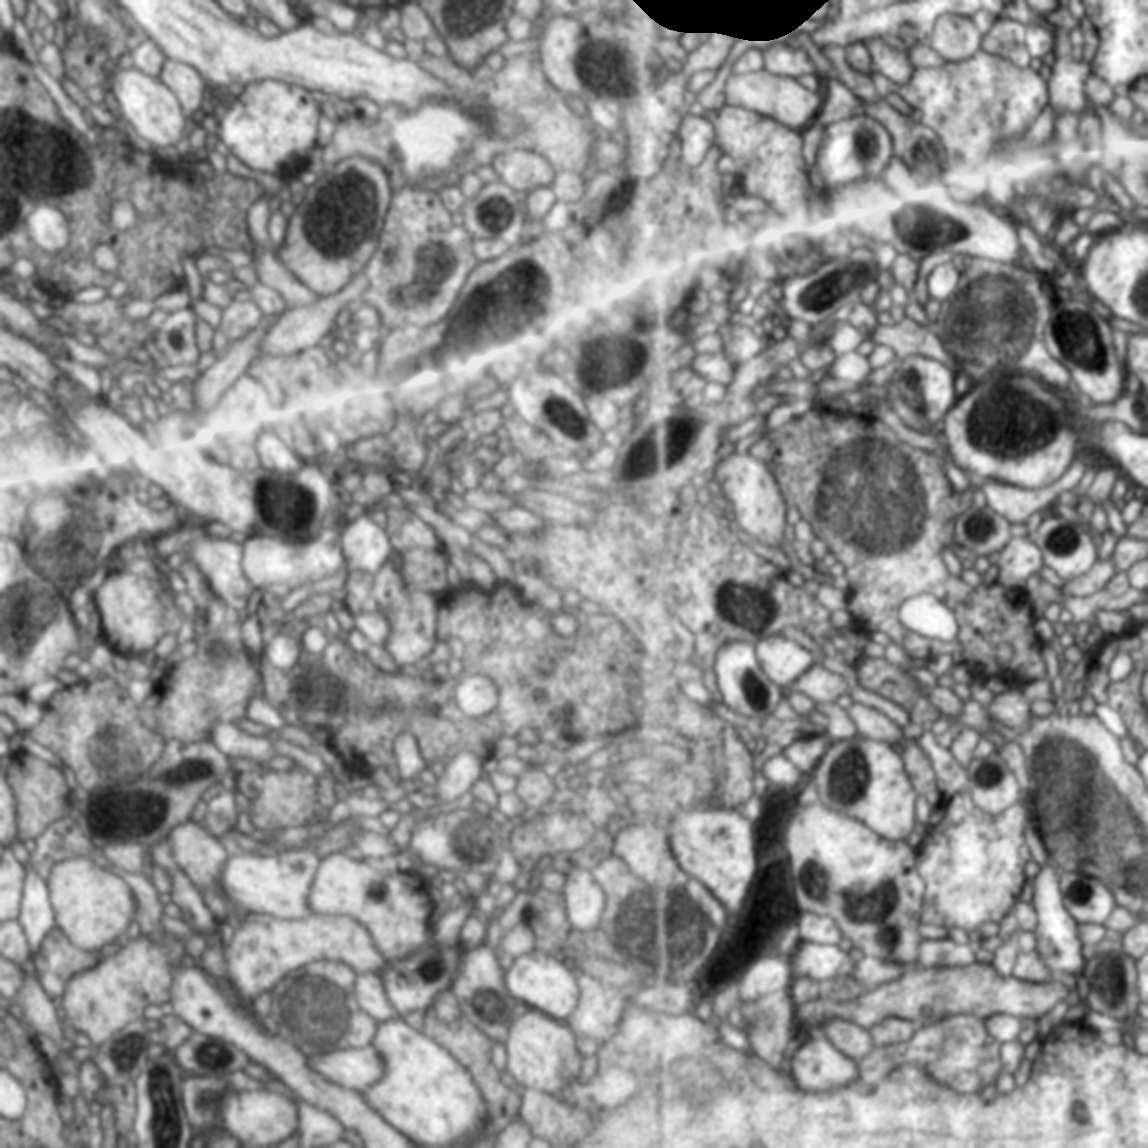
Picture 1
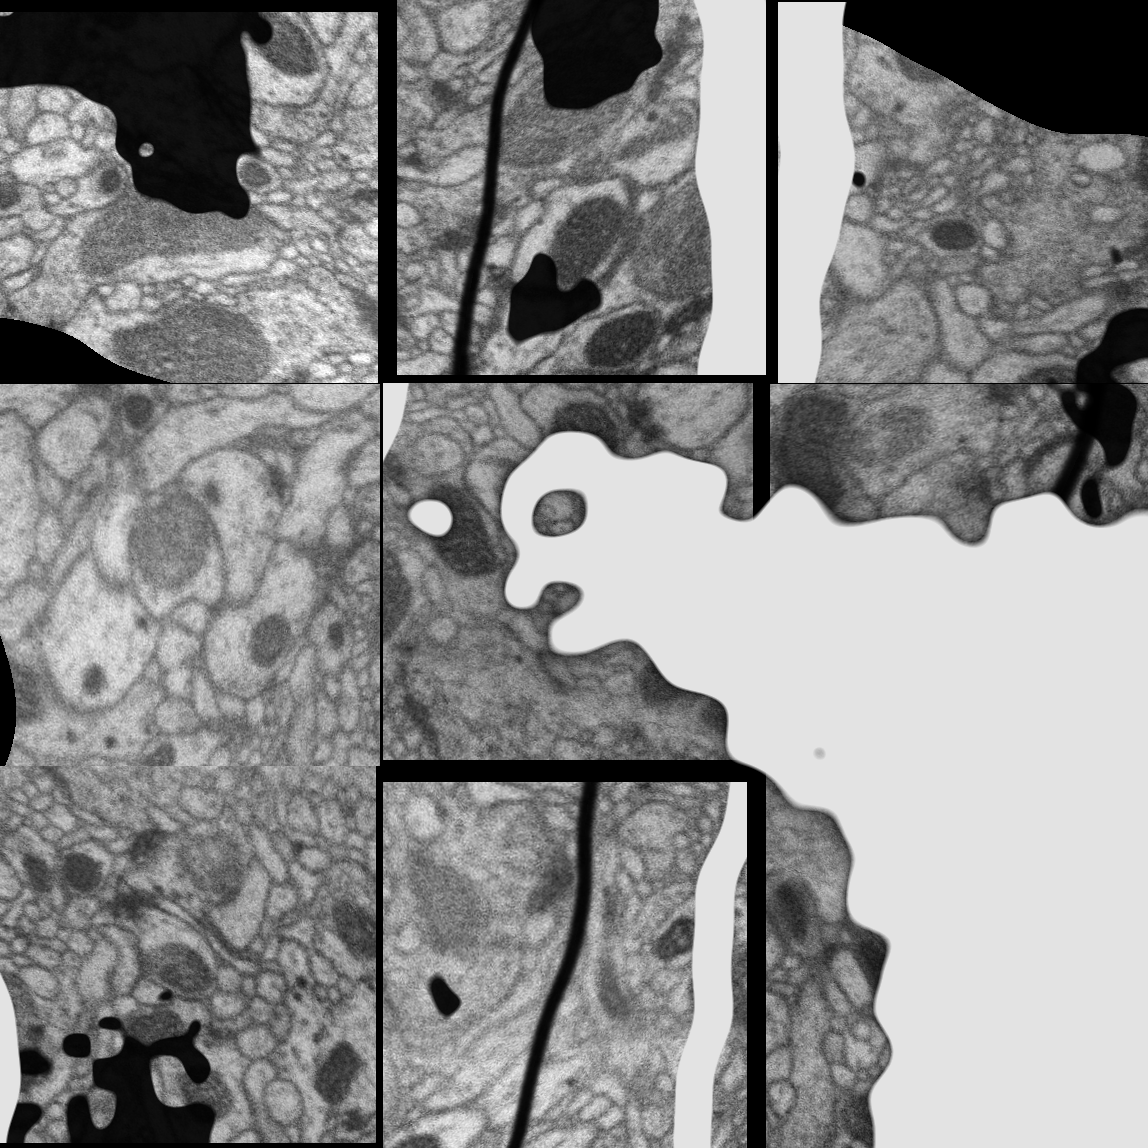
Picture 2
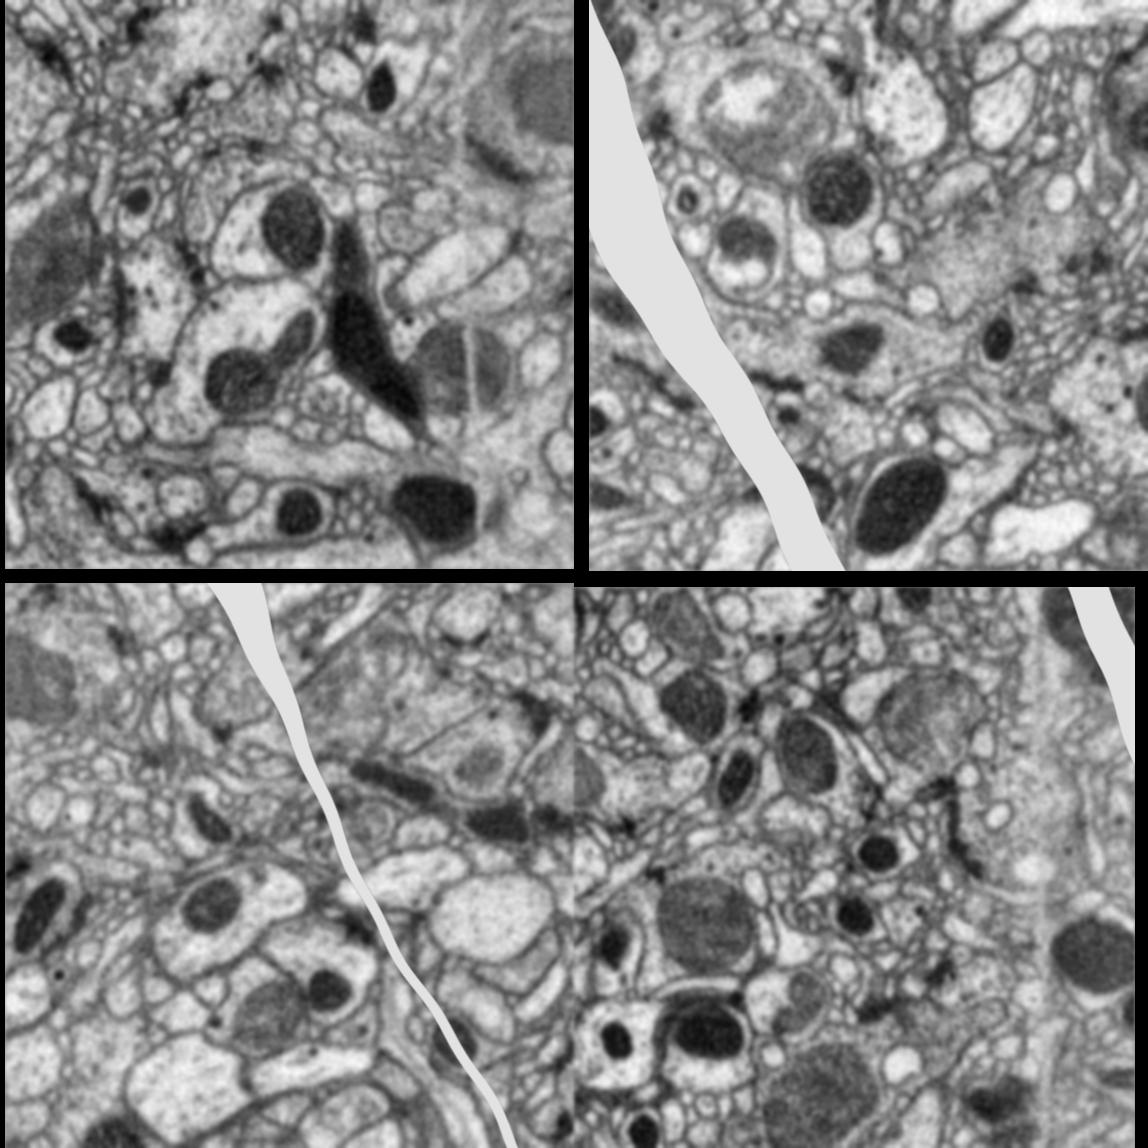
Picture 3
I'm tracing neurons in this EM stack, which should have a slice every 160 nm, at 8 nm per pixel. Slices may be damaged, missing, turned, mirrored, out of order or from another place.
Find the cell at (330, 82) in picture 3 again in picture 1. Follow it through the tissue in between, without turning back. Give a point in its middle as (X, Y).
(786, 662)

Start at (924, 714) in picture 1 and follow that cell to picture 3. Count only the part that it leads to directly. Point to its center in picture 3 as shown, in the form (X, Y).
(263, 110)

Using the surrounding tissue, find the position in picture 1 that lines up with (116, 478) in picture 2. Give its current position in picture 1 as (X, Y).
(273, 1064)

